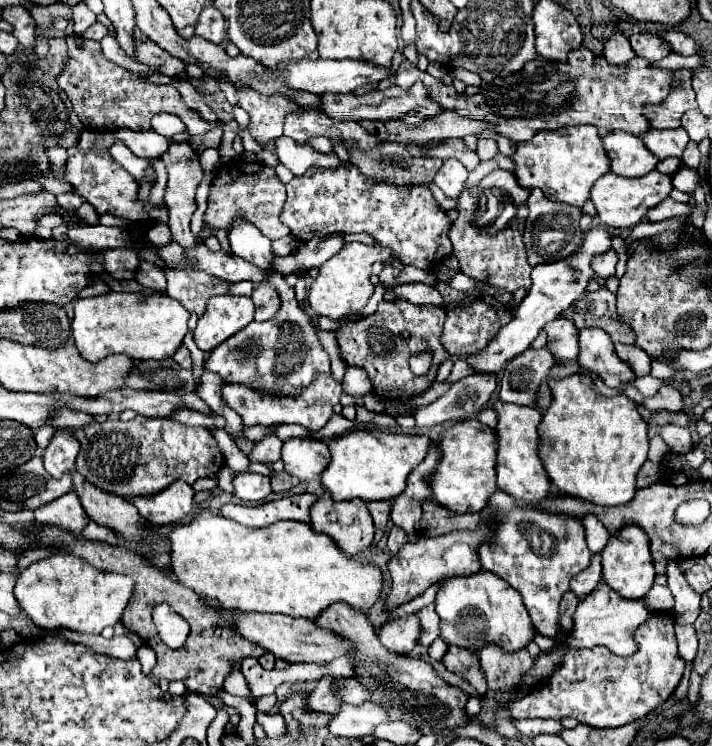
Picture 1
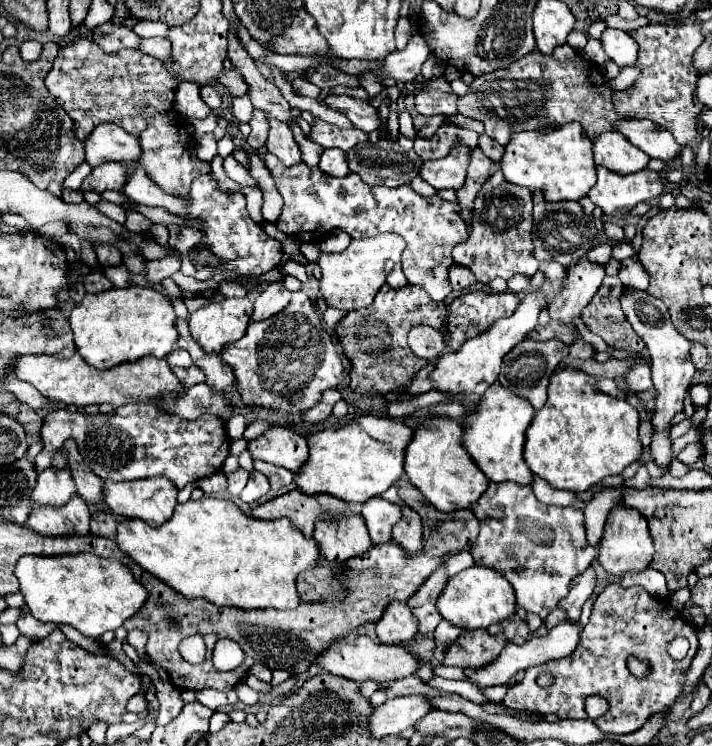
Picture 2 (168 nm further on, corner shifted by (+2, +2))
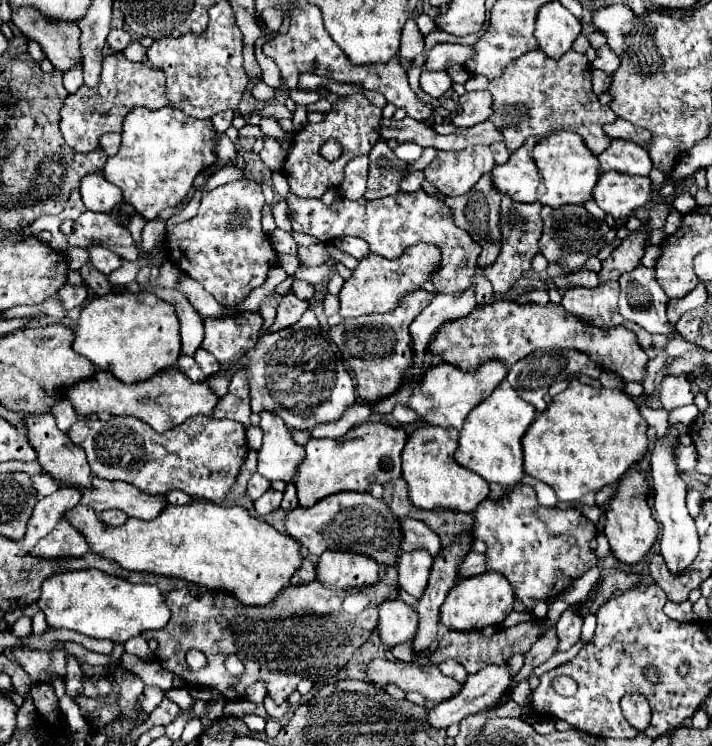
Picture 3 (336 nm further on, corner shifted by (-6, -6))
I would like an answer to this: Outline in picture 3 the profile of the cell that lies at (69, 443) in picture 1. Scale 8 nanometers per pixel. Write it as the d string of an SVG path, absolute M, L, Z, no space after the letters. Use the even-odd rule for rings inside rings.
M60 487L56 493L40 499L32 509L32 517L28 519L26 533L20 541L20 553L28 553L38 539L52 533L58 521L72 511L80 499L82 491L78 487Z

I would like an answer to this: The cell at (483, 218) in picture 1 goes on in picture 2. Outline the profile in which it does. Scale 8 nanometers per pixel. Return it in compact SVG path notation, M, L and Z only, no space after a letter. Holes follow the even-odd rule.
M496 171L488 183L484 183L472 213L474 229L470 239L452 251L454 261L468 267L480 283L488 283L496 277L510 279L520 273L522 255L532 255L532 193L510 185L500 171Z

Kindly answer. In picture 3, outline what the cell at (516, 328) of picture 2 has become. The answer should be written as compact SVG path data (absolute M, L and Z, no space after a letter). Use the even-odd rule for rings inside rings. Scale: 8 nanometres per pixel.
M500 359L484 361L474 371L460 371L456 365L440 363L440 365L430 367L424 373L422 383L414 391L408 405L414 411L418 411L422 421L428 421L428 423L440 425L440 427L456 427L456 429L460 429L466 415L476 405L480 405L484 399L488 399L488 395L492 395L492 391L506 379L506 373L508 373L508 367L506 367L506 363L500 363Z

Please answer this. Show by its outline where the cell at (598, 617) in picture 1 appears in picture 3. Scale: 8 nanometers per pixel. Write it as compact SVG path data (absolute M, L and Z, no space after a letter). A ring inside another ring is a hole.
M488 665L474 675L468 675L468 679L464 681L464 687L460 689L460 695L454 695L454 699L446 699L444 703L430 707L426 721L430 723L432 729L448 729L452 723L460 723L462 719L466 719L470 715L488 711L490 707L498 705L502 701L502 697L508 693L508 689L512 687L512 679L514 679L514 675L508 671L508 665Z

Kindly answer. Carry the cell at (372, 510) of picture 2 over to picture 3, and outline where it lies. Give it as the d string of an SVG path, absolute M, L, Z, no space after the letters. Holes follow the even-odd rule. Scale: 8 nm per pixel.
M400 519L400 531L404 535L404 539L400 543L400 553L408 553L408 551L414 551L418 547L426 547L432 555L438 555L440 539L422 521L418 521L418 519Z

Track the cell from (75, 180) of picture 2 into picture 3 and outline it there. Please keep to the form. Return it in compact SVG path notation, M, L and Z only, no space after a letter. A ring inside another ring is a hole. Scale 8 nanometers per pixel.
M134 107L124 119L122 147L114 157L108 157L106 167L104 167L104 177L122 189L124 201L130 203L136 211L140 211L145 221L151 221L157 217L160 210L180 203L190 191L194 177L216 161L212 153L212 129L214 127L210 119L206 121L192 119L184 115L178 107L164 107L164 109L154 109L154 111L144 109L144 107Z

